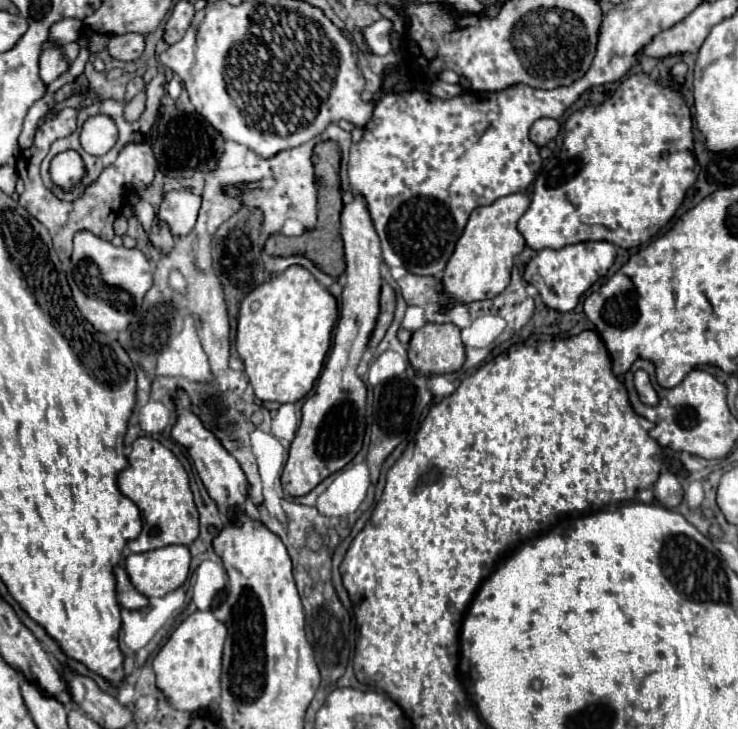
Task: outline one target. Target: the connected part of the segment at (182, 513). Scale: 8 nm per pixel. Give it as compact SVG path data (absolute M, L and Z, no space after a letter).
M150 436L136 438L128 456L128 468L118 474L118 488L142 514L142 532L128 542L132 552L148 552L170 544L192 544L198 538L198 512L192 500L188 474L178 458Z

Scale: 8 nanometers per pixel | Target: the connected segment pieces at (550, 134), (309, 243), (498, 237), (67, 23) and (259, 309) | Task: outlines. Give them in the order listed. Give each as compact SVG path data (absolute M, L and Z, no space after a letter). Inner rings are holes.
M540 118L540 120L536 120L534 124L532 124L532 128L530 128L530 140L538 146L538 148L542 148L542 146L546 146L556 134L558 134L558 122L556 120L552 120L552 118Z
M318 142L318 224L314 230L306 232L300 238L286 238L280 234L272 234L266 244L264 252L268 256L292 256L292 254L302 254L308 260L312 260L322 272L330 276L340 276L346 268L344 264L344 246L340 238L340 210L342 210L342 190L340 190L340 178L338 178L338 168L340 168L340 148L336 142ZM298 248L306 248L306 252L298 252Z
M518 192L518 194L498 198L490 206L476 208L470 214L468 224L440 278L442 296L448 304L452 304L452 302L468 304L468 302L476 302L476 300L490 300L508 286L514 256L520 254L526 246L516 224L520 220L520 216L526 212L528 204L530 204L528 196Z
M64 18L60 22L56 22L50 30L50 40L58 42L58 44L68 44L68 42L74 42L80 38L82 34L82 22L80 20L74 20L74 18Z
M290 266L286 272L274 276L270 282L266 280L258 288L254 288L240 304L238 318L238 334L236 334L236 350L244 362L244 372L254 388L254 394L260 400L274 402L298 402L304 398L318 380L332 338L332 328L338 320L338 304L336 298L316 282L316 278L302 266Z

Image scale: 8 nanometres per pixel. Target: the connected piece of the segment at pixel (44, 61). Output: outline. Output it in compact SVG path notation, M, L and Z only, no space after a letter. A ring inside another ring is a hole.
M52 48L52 50L44 50L40 56L40 78L44 84L54 82L60 74L64 74L68 70L68 60L62 54L62 50Z

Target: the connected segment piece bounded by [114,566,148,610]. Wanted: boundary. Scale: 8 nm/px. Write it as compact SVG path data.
M116 566L114 568L114 576L116 576L116 592L118 592L118 602L120 606L128 608L128 610L140 610L148 606L148 598L142 596L130 582L124 566Z

